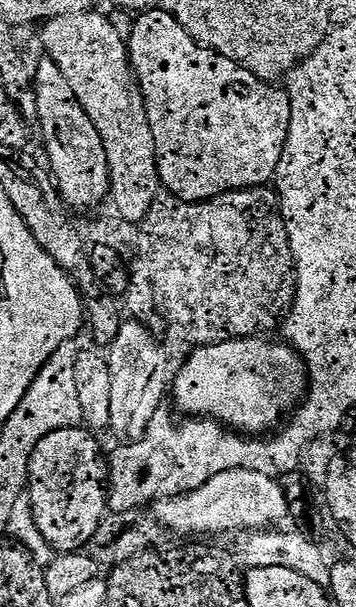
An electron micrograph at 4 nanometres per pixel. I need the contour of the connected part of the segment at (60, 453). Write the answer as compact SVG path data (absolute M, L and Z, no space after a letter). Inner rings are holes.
M83 427L53 431L31 453L27 468L31 513L40 535L59 553L73 553L86 547L109 510L105 461L99 458L95 437L94 432Z

